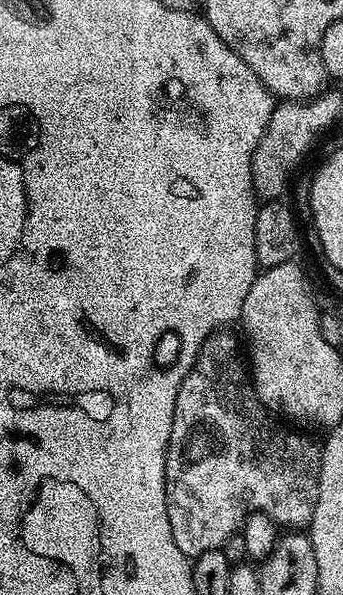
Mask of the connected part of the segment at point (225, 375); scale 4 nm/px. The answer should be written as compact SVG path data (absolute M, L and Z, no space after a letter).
M216 330L211 333L195 359L195 365L191 372L181 382L181 390L177 390L177 402L173 410L173 426L167 443L165 454L165 490L167 491L167 513L169 514L169 526L173 530L173 542L177 542L177 550L188 558L194 558L205 554L209 550L220 550L223 545L232 538L234 534L242 529L248 516L252 512L264 512L269 518L280 526L286 526L291 530L303 530L308 527L315 513L315 503L319 497L319 462L321 459L321 448L314 444L307 436L302 436L294 427L282 428L280 421L259 401L259 395L255 392L255 385L249 375L248 365L239 357L239 344L231 330Z

